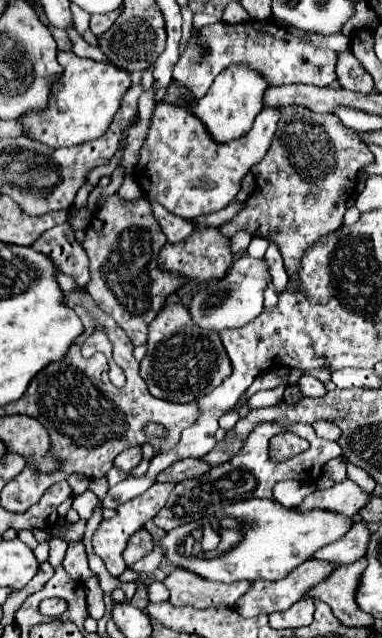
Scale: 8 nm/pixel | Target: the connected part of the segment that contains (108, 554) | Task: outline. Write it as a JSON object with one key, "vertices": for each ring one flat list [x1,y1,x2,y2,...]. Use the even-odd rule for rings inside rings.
{"vertices":[[156,482,156,484,154,484,150,490,146,490,144,494,140,494,140,496,136,496,136,498,124,502,122,506,118,506,118,514,116,514,114,518,102,520,102,524,98,526,98,530,96,530,94,536,92,536,92,548,94,548,94,554,104,560,104,564,106,564,106,568,108,568,108,572,110,572,112,576,120,576,120,574,124,572,124,570,122,570,122,550,126,548,128,538,130,538,136,530,144,528,144,524,146,524,148,520,152,520,152,518,160,512,160,508,164,508,164,502,168,500,168,494,172,492,172,486,176,486,176,484,174,484,174,482]]}

